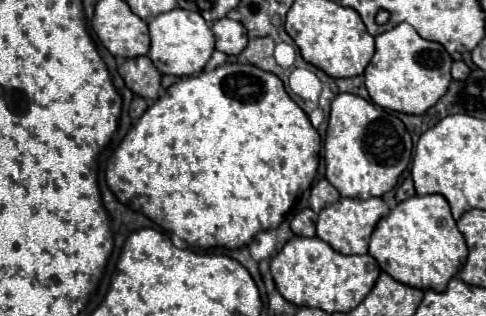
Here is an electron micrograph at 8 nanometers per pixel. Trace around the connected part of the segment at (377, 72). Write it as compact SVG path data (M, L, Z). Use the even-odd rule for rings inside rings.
M402 22L376 36L376 52L366 66L364 78L374 104L402 114L424 114L446 94L446 88L452 82L450 66L452 58L442 44L420 38L410 24Z

